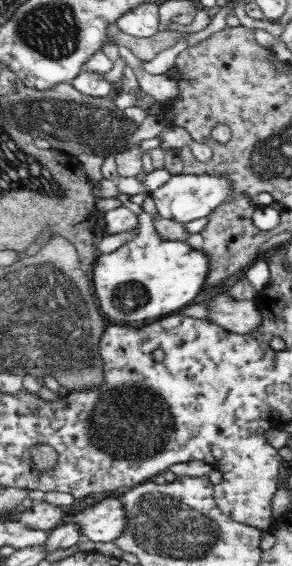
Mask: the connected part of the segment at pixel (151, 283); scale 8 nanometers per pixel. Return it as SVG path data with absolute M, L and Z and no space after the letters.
M104 179L102 191L97 195L100 198L120 198L124 206L140 219L139 233L136 239L121 245L114 252L102 253L100 259L95 261L93 289L100 311L108 321L138 327L179 313L189 306L206 287L209 259L203 249L194 249L185 240L163 240L154 230L149 214L140 205L130 203L129 195L120 194L118 191L112 181Z

